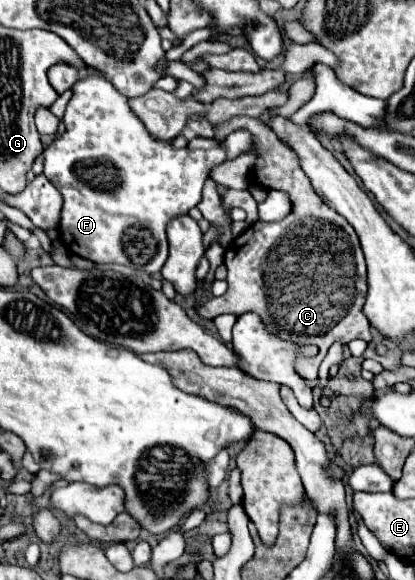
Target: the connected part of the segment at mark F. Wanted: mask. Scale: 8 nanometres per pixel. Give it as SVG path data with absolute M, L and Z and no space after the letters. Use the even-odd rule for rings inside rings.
M79 77L73 85L73 97L67 105L67 111L63 115L63 123L67 127L67 131L63 135L59 135L45 151L43 151L43 175L61 191L65 203L63 203L63 211L61 211L61 221L59 221L59 239L63 243L63 247L73 253L73 255L79 255L83 259L89 259L93 263L119 263L119 265L127 265L127 267L133 267L137 271L147 271L147 273L159 273L161 267L165 265L167 261L167 235L165 235L165 229L167 229L167 223L177 217L177 215L185 215L189 213L191 207L195 207L199 201L201 201L201 189L203 189L203 183L205 179L209 177L211 169L221 165L223 161L227 161L225 157L225 151L217 145L213 149L175 149L171 145L171 141L161 141L157 137L153 137L145 125L139 121L139 117L129 109L129 99L123 97L121 93L117 93L117 89L113 89L113 85L109 85L109 81L105 81L103 77Z

